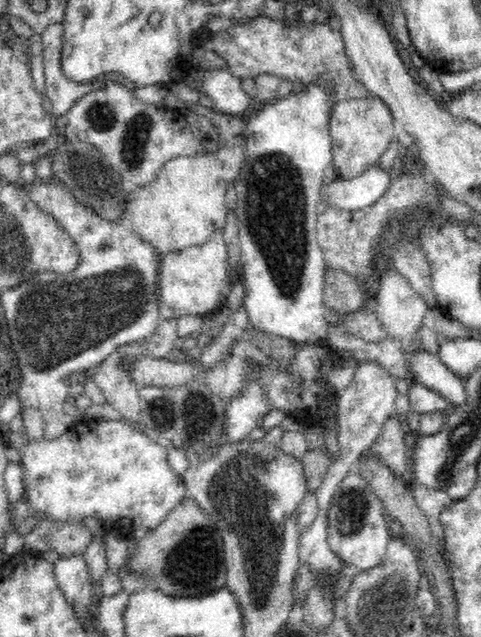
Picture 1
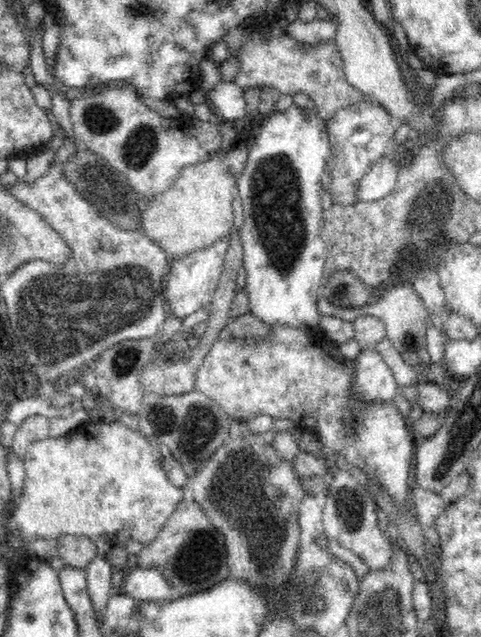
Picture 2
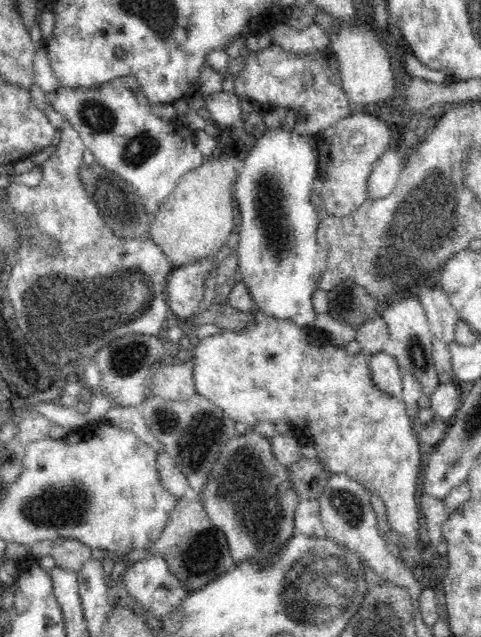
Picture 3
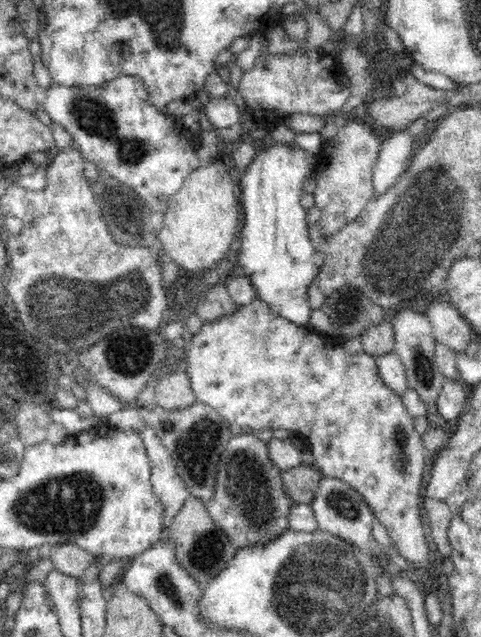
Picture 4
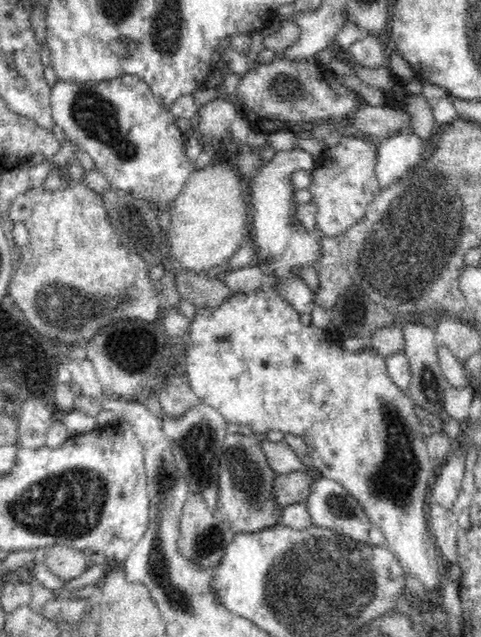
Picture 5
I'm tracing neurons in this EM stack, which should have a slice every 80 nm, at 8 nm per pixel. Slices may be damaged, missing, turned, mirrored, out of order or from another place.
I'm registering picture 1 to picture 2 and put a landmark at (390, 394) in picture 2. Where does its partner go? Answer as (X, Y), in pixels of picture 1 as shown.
(395, 398)

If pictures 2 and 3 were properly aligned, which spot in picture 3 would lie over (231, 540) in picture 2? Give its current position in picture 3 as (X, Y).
(231, 538)

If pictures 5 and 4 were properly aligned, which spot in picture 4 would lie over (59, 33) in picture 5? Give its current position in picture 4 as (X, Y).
(49, 37)

